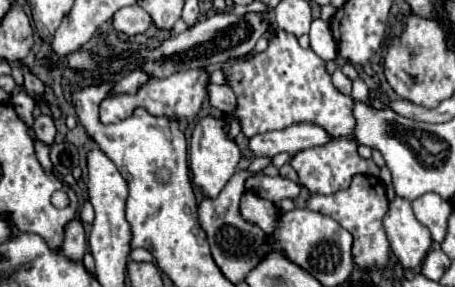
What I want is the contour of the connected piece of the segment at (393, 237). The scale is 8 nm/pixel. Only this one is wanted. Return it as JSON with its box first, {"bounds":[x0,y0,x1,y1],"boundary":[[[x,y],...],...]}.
{"bounds":[383,198,433,268],"boundary":[[[395,198],[389,204],[389,212],[383,218],[387,240],[395,258],[401,260],[403,268],[417,268],[427,256],[433,240],[429,230],[415,218],[411,202]]]}

